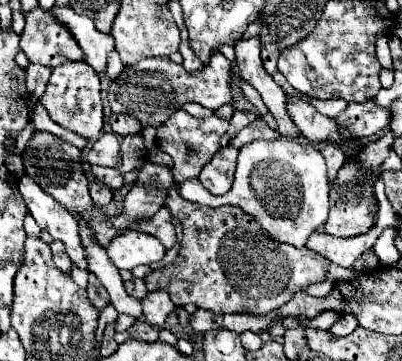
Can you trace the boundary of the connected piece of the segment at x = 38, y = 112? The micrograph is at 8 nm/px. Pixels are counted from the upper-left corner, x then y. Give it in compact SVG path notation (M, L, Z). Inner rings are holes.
M34 104L30 114L32 114L32 122L34 122L36 130L46 130L46 132L52 130L52 134L56 134L56 136L60 136L60 138L68 138L68 142L74 142L76 148L84 148L84 146L88 144L88 140L82 140L82 138L76 136L74 132L64 130L62 126L58 126L58 124L48 116L48 112L46 112L40 104Z

